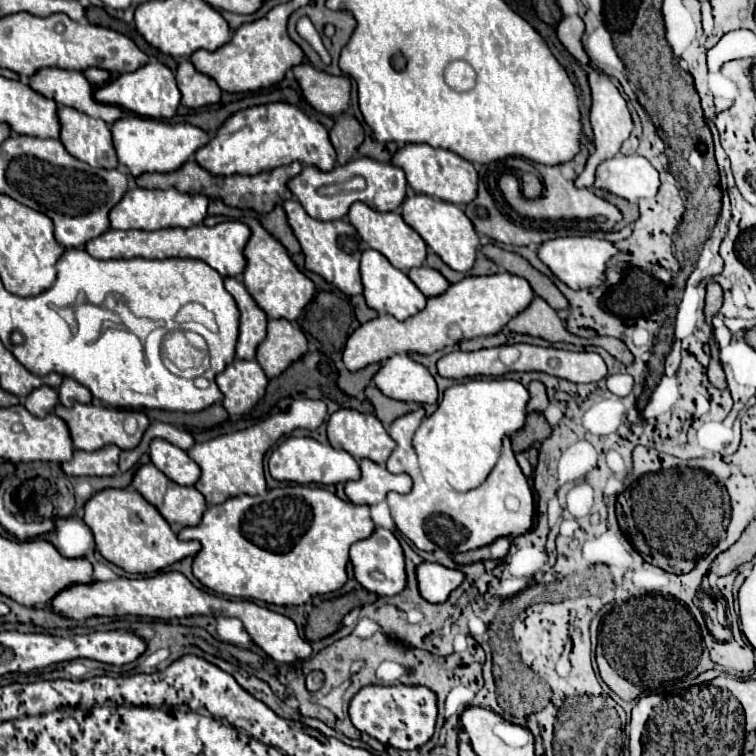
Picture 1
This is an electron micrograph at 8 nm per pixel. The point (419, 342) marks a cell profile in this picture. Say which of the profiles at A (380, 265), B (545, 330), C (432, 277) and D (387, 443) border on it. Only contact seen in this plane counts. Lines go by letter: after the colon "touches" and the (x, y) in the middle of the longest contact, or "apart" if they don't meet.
A: touches (407, 318)
B: touches (522, 311)
C: touches (440, 294)
D: apart

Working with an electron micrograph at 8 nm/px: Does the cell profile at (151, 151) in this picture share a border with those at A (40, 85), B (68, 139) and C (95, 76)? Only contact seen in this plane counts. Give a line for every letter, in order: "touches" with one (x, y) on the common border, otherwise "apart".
A: touches (118, 119)
B: touches (114, 146)
C: apart

